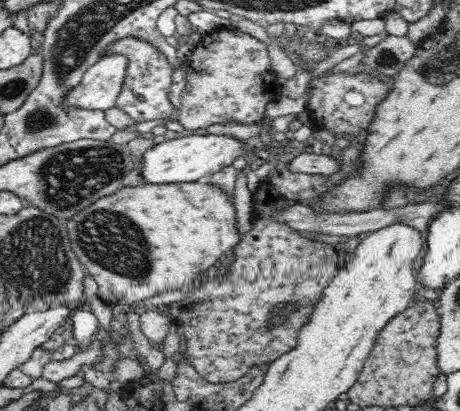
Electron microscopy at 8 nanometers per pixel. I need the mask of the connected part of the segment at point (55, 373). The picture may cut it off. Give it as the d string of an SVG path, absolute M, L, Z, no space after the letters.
M95 338L89 349L81 352L76 352L72 358L66 360L52 359L43 366L41 376L52 382L58 383L65 378L70 378L74 374L80 373L81 368L88 364L92 365L101 359L101 345Z

